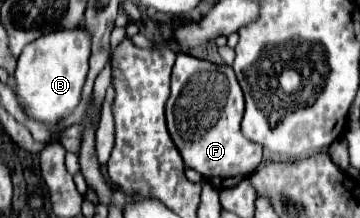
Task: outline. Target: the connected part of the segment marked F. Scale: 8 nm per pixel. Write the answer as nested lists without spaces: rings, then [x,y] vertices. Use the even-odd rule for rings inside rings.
[[[179,53],[173,67],[173,75],[171,75],[171,97],[167,99],[167,129],[185,161],[185,167],[201,173],[203,179],[211,183],[215,189],[235,187],[235,183],[241,183],[251,173],[255,173],[255,169],[261,163],[263,147],[259,147],[259,143],[251,143],[249,139],[241,135],[239,131],[241,117],[243,117],[243,91],[237,83],[233,69],[229,65],[215,65],[215,63]]]

